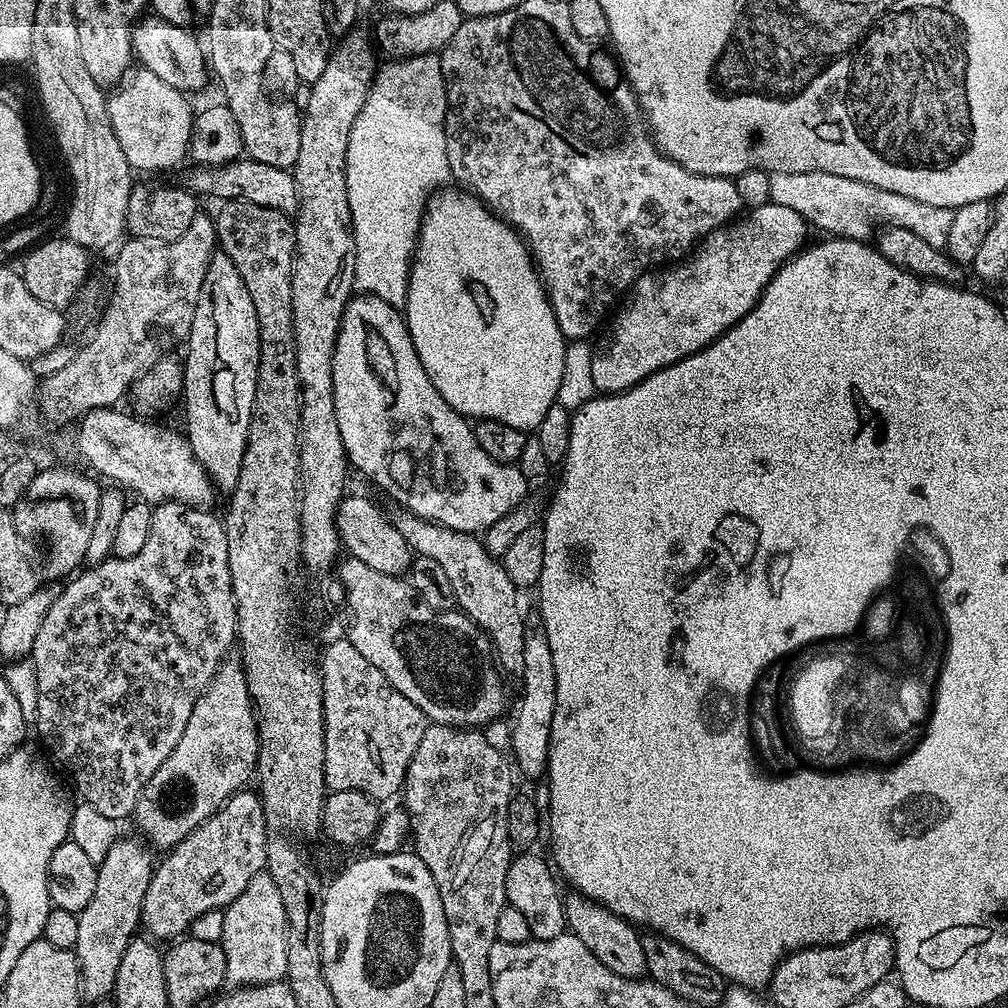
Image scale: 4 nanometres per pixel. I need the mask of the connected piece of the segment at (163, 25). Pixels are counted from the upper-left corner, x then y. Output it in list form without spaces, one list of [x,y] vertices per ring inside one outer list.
[[[155,14],[133,23],[130,33],[132,52],[139,67],[145,68],[150,74],[158,74],[158,78],[174,86],[174,90],[185,94],[198,91],[210,80],[210,72],[206,67],[206,52],[201,41],[199,44],[190,33],[188,28],[168,24],[165,20],[159,20]]]

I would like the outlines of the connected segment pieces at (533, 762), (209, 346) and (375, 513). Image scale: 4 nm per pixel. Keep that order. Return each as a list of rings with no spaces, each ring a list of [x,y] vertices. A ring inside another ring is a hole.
[[[536,614],[529,615],[524,626],[522,666],[524,669],[518,674],[518,680],[521,684],[520,705],[516,708],[516,717],[510,720],[511,751],[516,752],[514,764],[519,771],[521,768],[528,776],[543,777],[548,766],[550,726],[554,718],[558,682],[554,678],[554,654],[550,654],[550,638],[546,638],[544,623]]]
[[[213,251],[206,266],[206,278],[202,278],[202,290],[198,294],[198,306],[194,306],[194,322],[186,337],[188,353],[182,356],[184,366],[184,424],[194,458],[208,472],[212,483],[221,493],[231,494],[236,488],[238,474],[242,470],[242,454],[246,450],[246,438],[250,430],[252,407],[258,382],[260,339],[258,338],[258,314],[254,314],[254,302],[242,282],[242,274],[225,252]]]
[[[345,495],[336,510],[337,533],[343,551],[348,556],[358,558],[358,562],[366,562],[370,570],[378,570],[382,574],[400,576],[407,573],[414,553],[409,548],[406,538],[396,529],[391,519],[384,517],[384,512],[372,500],[364,496]]]

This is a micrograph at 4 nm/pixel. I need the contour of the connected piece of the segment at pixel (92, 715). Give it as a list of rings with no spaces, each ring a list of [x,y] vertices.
[[[165,500],[163,504],[155,505],[146,546],[142,546],[142,550],[130,558],[112,556],[73,575],[65,583],[69,584],[57,591],[56,600],[50,610],[46,610],[46,618],[42,618],[42,626],[38,626],[38,638],[34,638],[30,659],[38,674],[38,710],[34,721],[36,732],[48,743],[53,758],[72,775],[80,791],[79,799],[94,806],[98,814],[117,822],[123,822],[127,816],[129,819],[135,813],[136,803],[146,782],[150,782],[154,770],[158,770],[158,766],[170,758],[170,750],[178,746],[178,738],[182,738],[182,730],[186,730],[186,722],[190,722],[190,710],[194,710],[194,702],[206,690],[225,661],[228,647],[231,644],[233,647],[237,639],[236,603],[234,590],[230,586],[230,554],[226,554],[226,530],[223,519],[214,513],[212,510],[180,504],[176,500]]]

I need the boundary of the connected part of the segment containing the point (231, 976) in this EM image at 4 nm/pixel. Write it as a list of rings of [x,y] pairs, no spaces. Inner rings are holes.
[[[267,870],[254,874],[246,882],[246,890],[234,898],[228,907],[223,909],[225,921],[222,923],[222,934],[219,940],[226,954],[225,981],[232,986],[255,986],[257,984],[275,984],[287,977],[286,970],[286,910],[282,910],[282,898],[278,895],[278,886],[270,878]]]

